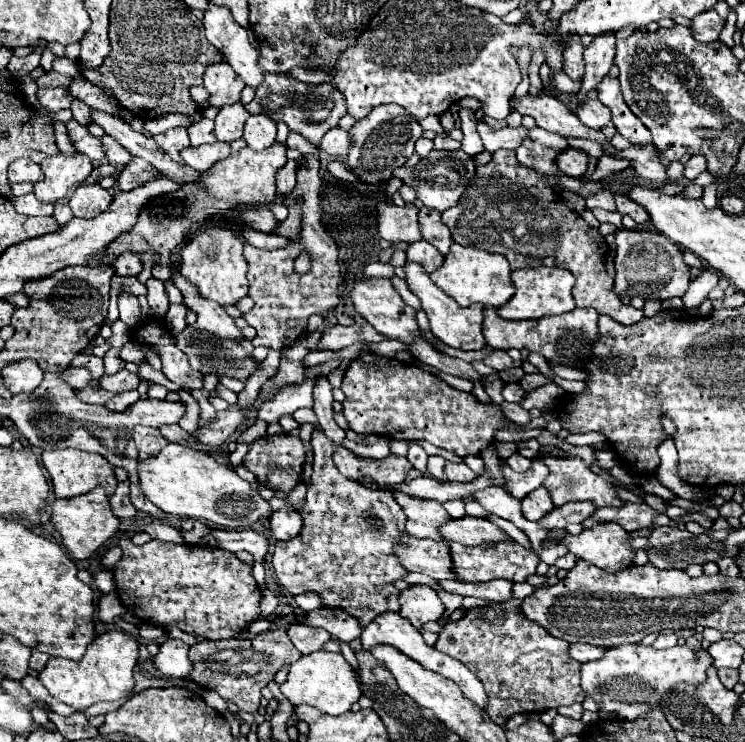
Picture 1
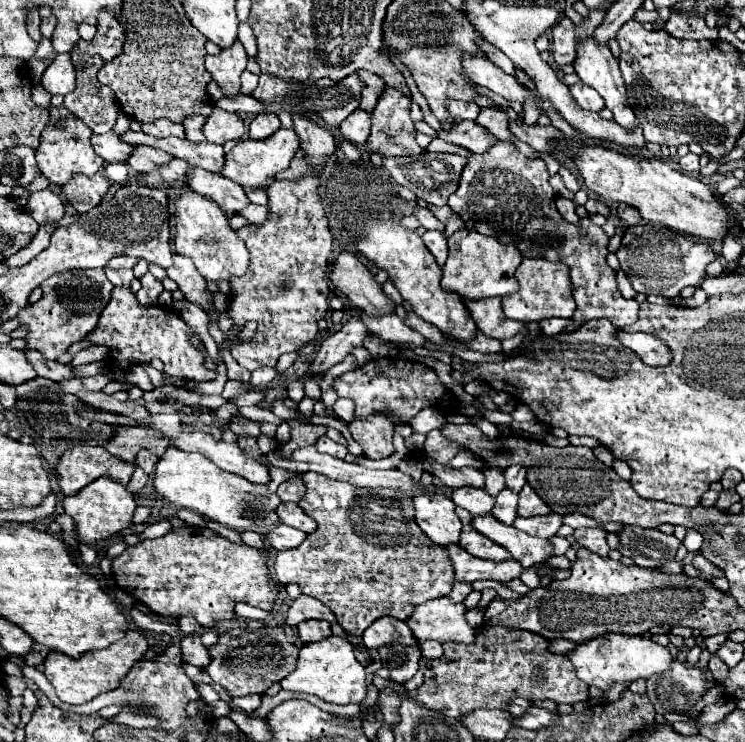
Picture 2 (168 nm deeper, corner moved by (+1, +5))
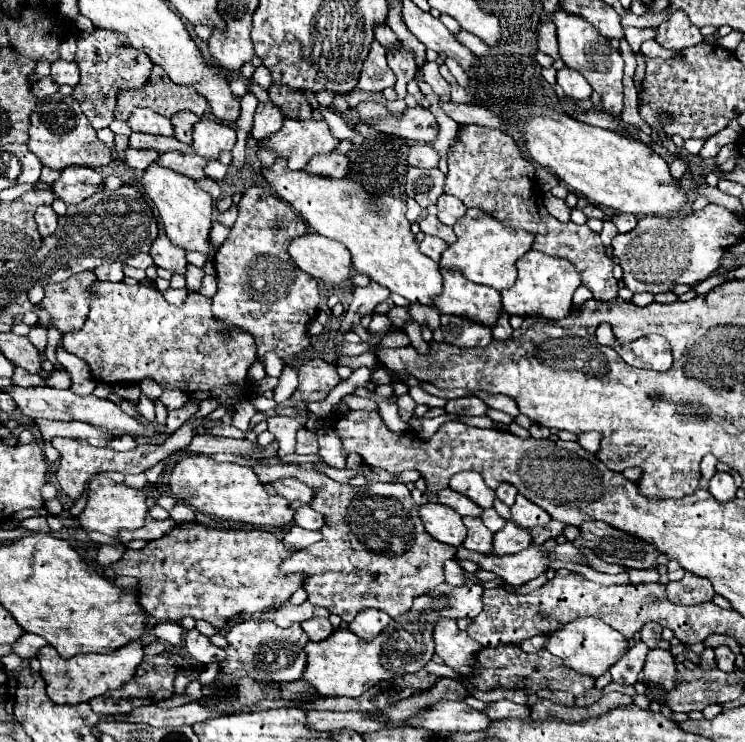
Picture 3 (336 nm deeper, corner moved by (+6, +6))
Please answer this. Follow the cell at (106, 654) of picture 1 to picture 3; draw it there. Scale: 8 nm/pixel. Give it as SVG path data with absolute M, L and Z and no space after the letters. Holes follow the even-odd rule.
M130 642L128 646L122 646L120 650L114 650L110 654L78 654L70 660L60 658L52 646L44 646L38 652L40 674L46 682L48 696L56 704L90 702L92 698L102 696L108 690L116 690L124 686L136 674L136 668L142 662L142 658L144 658L144 652L142 652L140 642Z

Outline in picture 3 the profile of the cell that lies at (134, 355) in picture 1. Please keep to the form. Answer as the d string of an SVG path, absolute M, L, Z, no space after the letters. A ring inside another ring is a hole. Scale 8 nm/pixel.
M164 390L164 394L160 396L160 402L166 406L166 410L176 410L182 408L186 404L186 394L182 390Z

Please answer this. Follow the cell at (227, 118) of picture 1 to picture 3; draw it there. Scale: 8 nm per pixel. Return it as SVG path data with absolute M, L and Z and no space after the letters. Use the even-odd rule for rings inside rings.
M202 118L194 124L194 142L192 148L200 158L218 160L220 152L230 152L236 144L234 128L220 124L212 118Z

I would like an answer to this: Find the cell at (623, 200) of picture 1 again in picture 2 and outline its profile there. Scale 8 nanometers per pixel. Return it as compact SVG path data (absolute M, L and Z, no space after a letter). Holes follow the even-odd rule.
M623 203L617 205L617 215L619 215L621 221L623 221L623 229L633 227L633 225L639 225L639 223L643 221L641 215L637 215L637 211L633 211L633 207L625 207Z

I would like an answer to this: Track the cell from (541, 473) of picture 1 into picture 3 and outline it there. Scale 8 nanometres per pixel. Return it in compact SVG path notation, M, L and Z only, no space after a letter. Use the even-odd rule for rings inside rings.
M494 508L482 512L482 522L484 522L492 532L498 532L498 530L506 524L506 520L504 520L502 516L498 516L498 512L496 512Z

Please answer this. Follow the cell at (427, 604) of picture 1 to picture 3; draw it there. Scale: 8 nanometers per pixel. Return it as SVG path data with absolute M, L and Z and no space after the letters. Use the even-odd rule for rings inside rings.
M442 618L434 630L436 654L458 674L472 676L476 668L476 654L482 650L478 642L468 638L466 630L458 630L456 620Z

